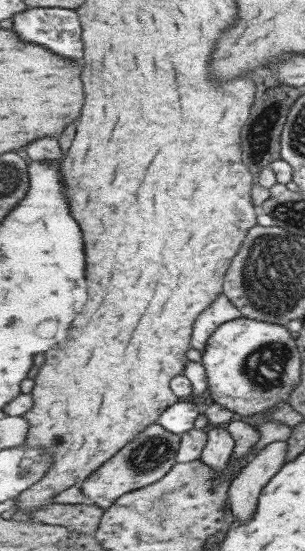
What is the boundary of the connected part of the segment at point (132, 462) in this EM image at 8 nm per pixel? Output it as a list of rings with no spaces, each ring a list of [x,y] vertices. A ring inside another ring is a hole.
[[[158,422],[149,425],[111,460],[108,460],[90,477],[79,483],[84,495],[87,495],[89,502],[107,510],[112,508],[112,505],[115,505],[116,501],[119,501],[120,497],[126,493],[148,487],[152,483],[158,483],[178,463],[176,457],[180,451],[181,440],[181,436],[168,431]]]

